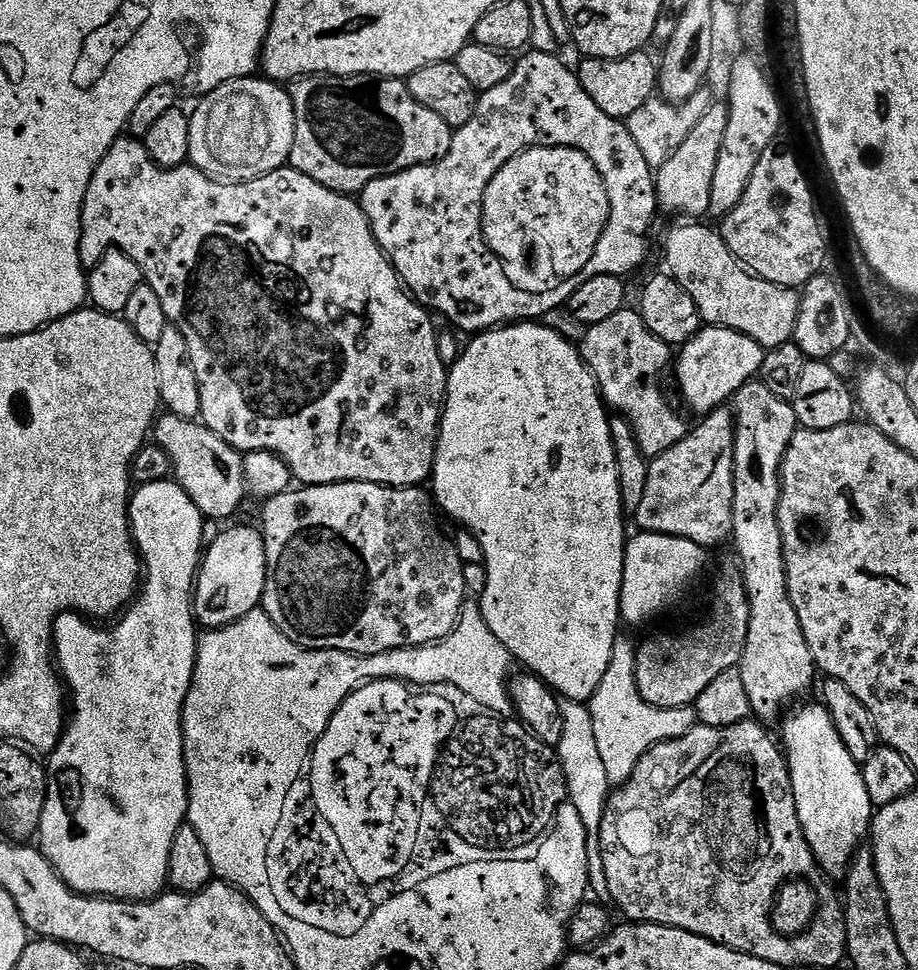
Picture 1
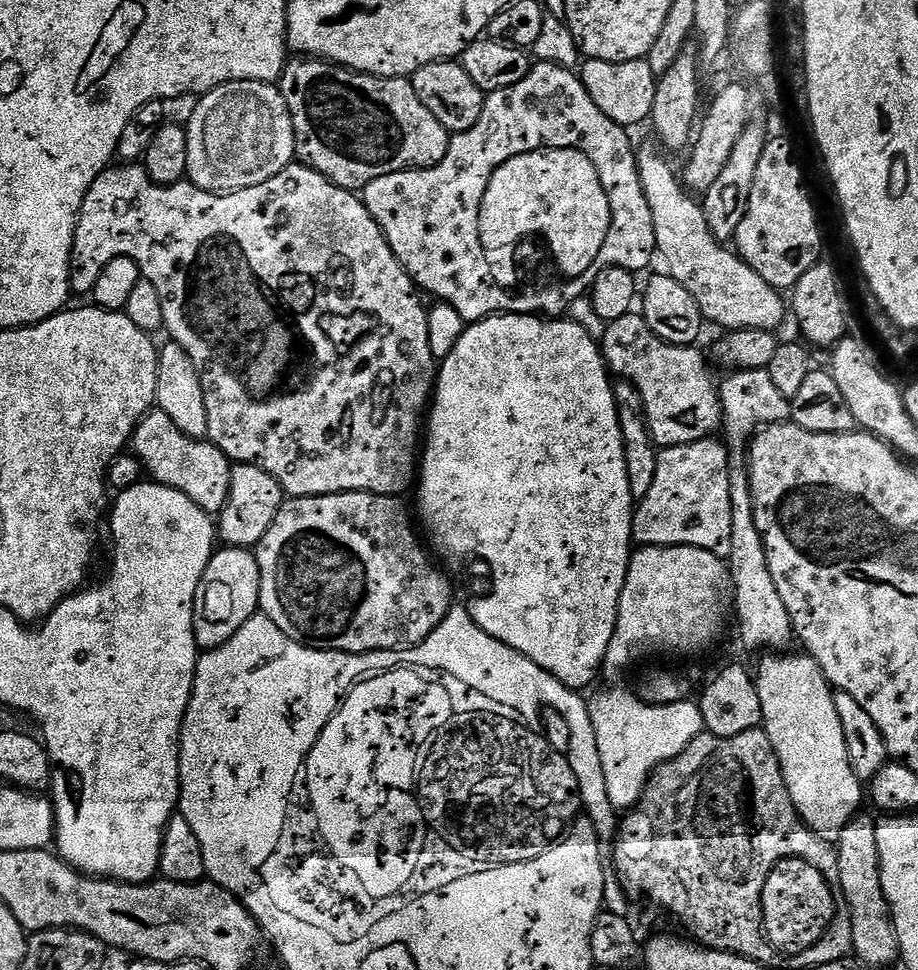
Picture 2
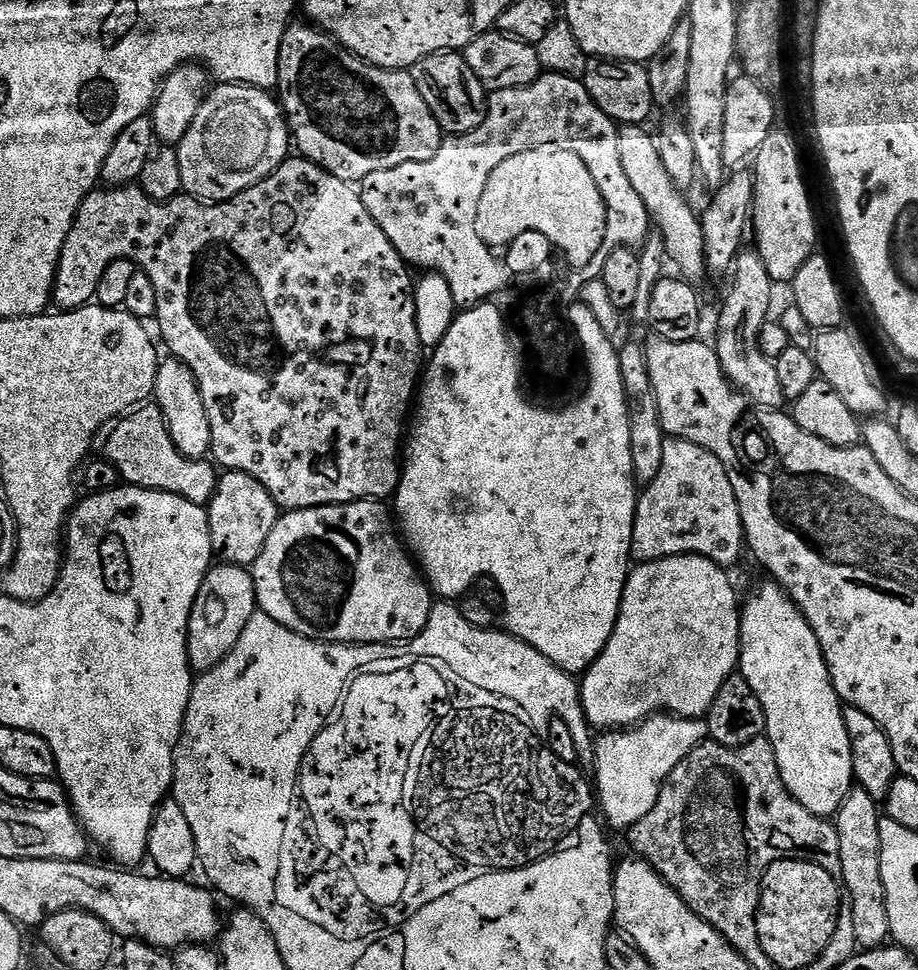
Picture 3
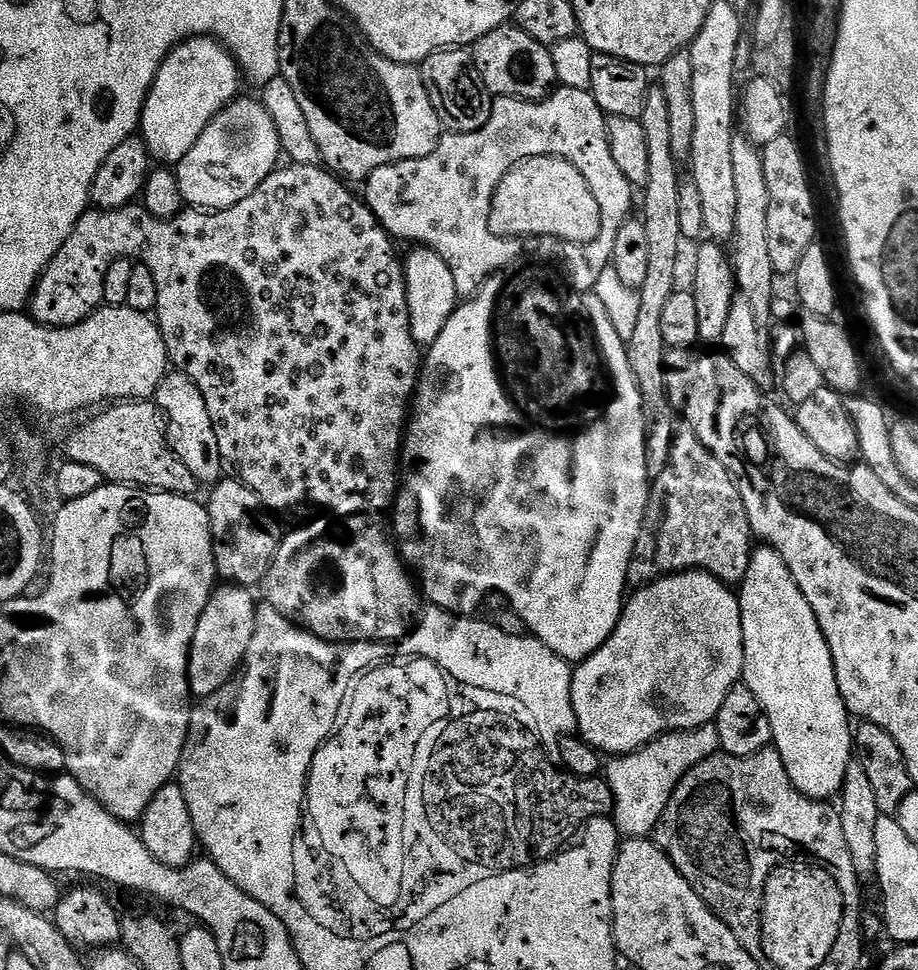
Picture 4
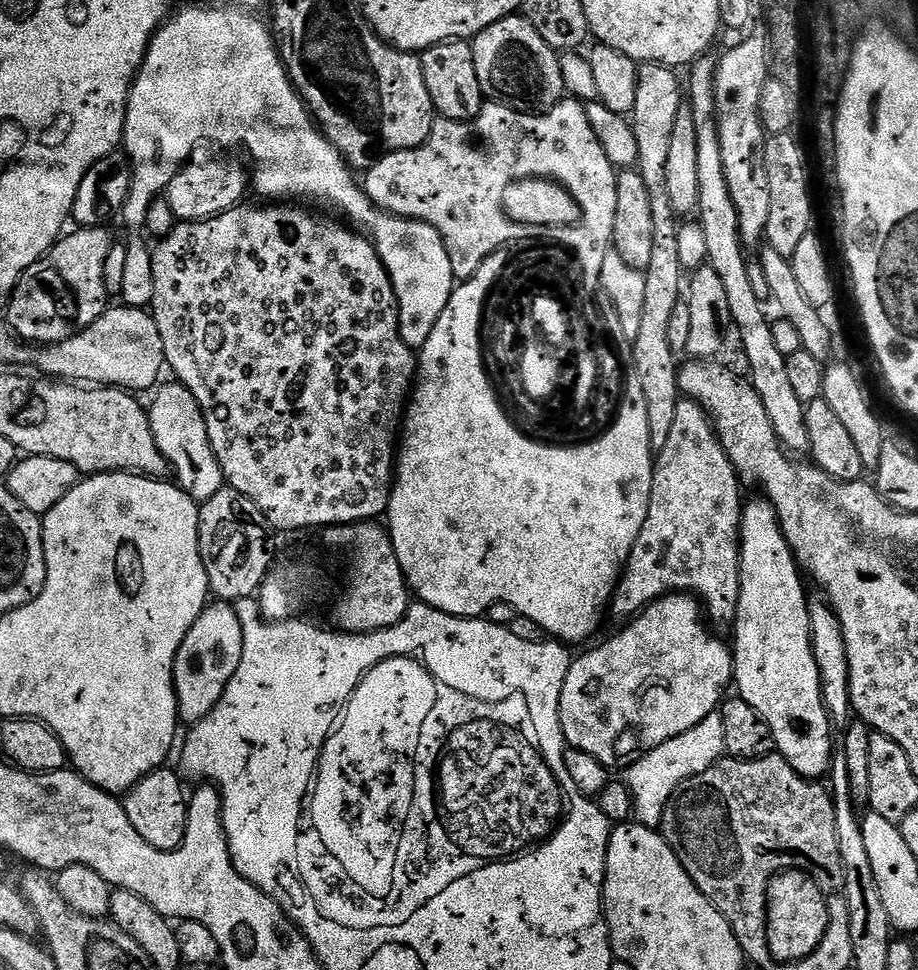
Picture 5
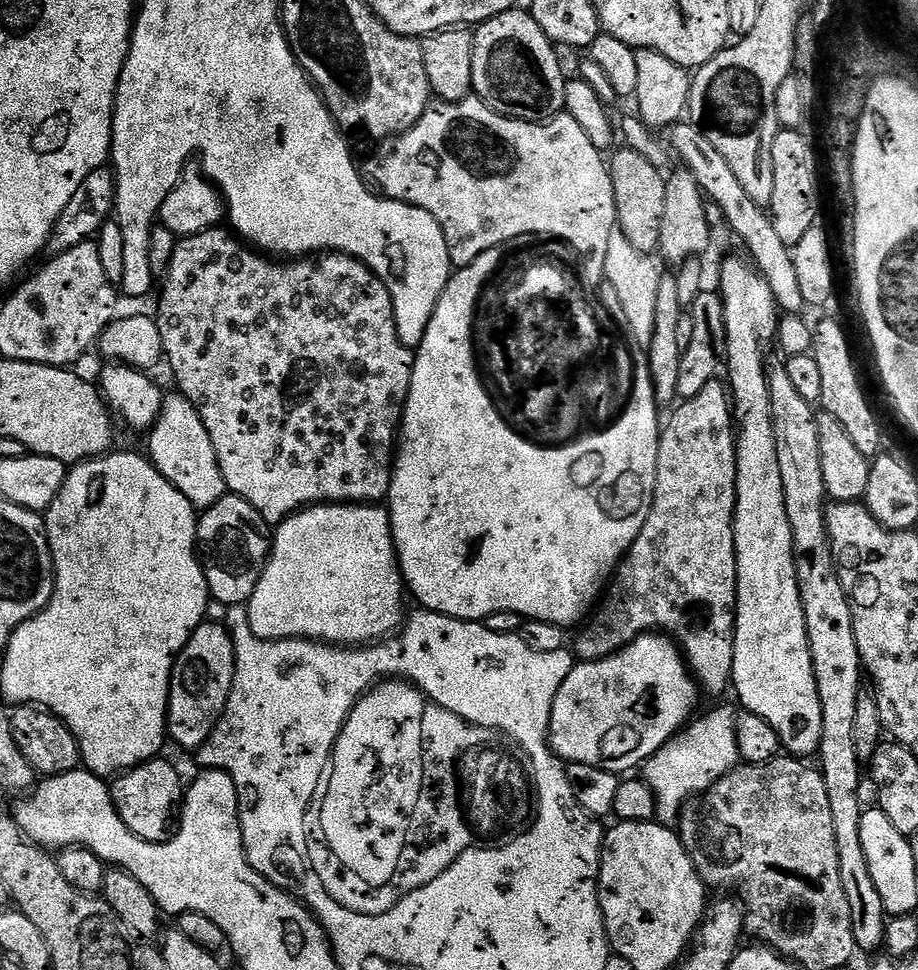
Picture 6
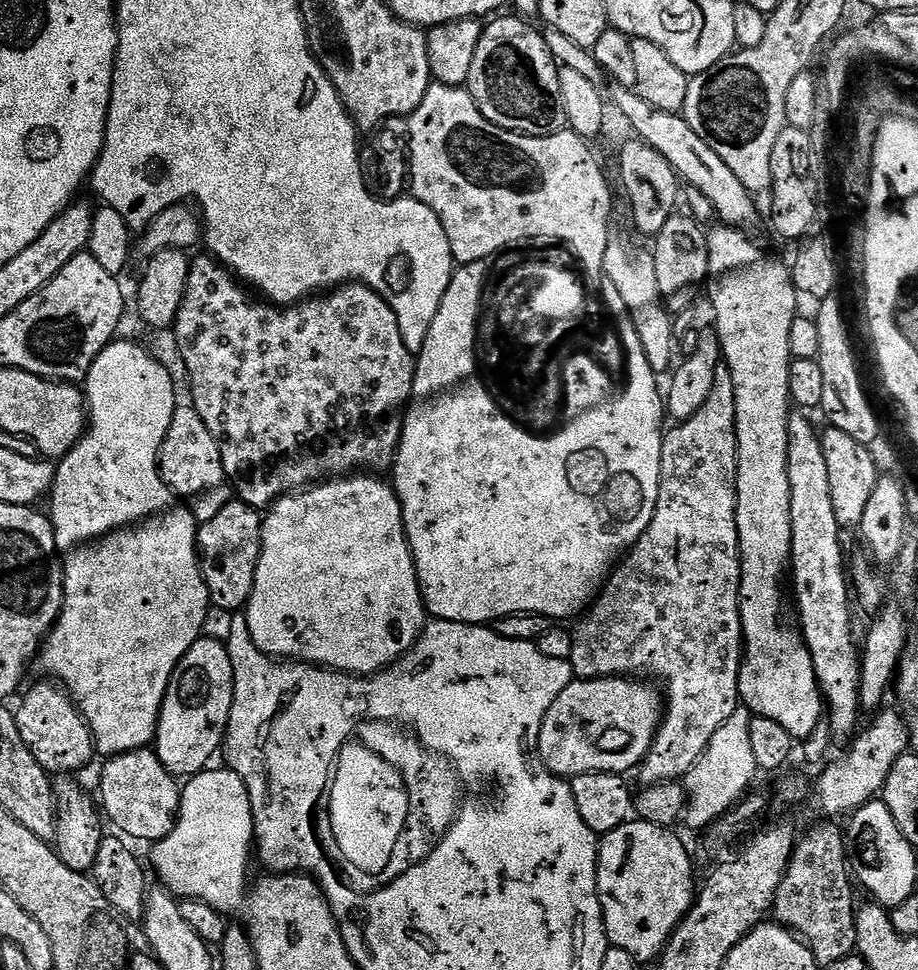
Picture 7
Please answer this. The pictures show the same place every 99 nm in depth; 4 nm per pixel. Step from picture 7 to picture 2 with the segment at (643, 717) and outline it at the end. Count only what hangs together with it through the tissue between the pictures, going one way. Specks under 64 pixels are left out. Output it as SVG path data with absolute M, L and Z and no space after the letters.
M670 546L669 548L637 547L628 564L626 582L618 602L614 638L606 650L603 671L616 672L628 668L635 660L651 652L673 652L676 656L696 656L704 652L724 632L724 623L734 608L732 574L721 557L701 548Z

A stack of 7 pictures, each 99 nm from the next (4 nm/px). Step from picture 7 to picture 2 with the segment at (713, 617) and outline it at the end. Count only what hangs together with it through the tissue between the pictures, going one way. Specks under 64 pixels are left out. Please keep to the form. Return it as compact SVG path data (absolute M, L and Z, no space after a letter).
M709 438L659 449L654 483L632 514L632 538L637 545L645 548L690 546L721 558L731 557L730 452L721 444L716 438Z

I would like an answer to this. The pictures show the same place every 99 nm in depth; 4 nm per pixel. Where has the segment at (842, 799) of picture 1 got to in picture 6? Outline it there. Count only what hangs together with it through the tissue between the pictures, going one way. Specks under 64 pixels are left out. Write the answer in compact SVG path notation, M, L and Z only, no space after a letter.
M744 260L726 261L720 268L718 285L726 318L727 383L738 421L736 517L732 523L738 578L731 687L740 695L739 707L743 711L758 714L758 718L766 718L774 726L785 753L812 758L820 750L822 702L818 702L806 614L798 594L792 531L782 494L782 470L778 470L764 356L764 340L771 341L776 335L778 309L764 277Z

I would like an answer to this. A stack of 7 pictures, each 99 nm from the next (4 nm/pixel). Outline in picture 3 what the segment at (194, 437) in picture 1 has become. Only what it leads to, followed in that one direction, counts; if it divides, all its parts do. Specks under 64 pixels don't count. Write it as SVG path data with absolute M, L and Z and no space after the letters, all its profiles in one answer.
M141 406L117 419L112 430L104 444L102 456L116 467L125 485L149 488L155 492L172 492L201 506L212 501L216 493L217 469L207 459L195 460L178 451L160 408Z

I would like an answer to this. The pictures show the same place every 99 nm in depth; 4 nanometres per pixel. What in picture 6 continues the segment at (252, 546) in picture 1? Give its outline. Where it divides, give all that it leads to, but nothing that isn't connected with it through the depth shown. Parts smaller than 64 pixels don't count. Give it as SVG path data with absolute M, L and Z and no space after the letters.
M223 623L199 624L190 634L186 646L172 668L172 685L168 691L167 739L180 748L198 750L210 738L230 698L236 673L236 647Z

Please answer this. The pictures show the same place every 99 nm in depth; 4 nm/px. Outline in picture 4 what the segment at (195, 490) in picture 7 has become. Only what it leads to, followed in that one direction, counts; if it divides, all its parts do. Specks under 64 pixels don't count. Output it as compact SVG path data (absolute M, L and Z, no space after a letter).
M173 371L165 375L158 386L154 403L166 425L166 435L172 452L182 462L182 466L190 470L197 485L219 484L222 479L222 465L218 454L218 438L214 434L214 426L210 422L210 410L206 410L206 398L202 390L198 390L193 380L185 376L183 372Z

